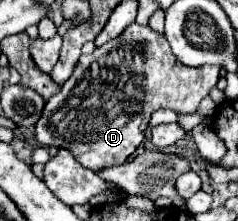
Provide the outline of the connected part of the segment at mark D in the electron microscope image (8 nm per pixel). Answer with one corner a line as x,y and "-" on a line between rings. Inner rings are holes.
132,23
116,39
112,39
110,43
104,43
92,55
82,55
78,59
74,73
62,85
60,93
46,103
42,117
38,119
34,127
36,141
50,147
70,149
84,167
94,171
122,165
142,143
142,133
146,131
150,115
156,109
168,107
176,111
178,115
194,115
200,101
218,83
220,71
222,69
214,65
186,67
184,63
178,63
162,33
156,33
150,25

